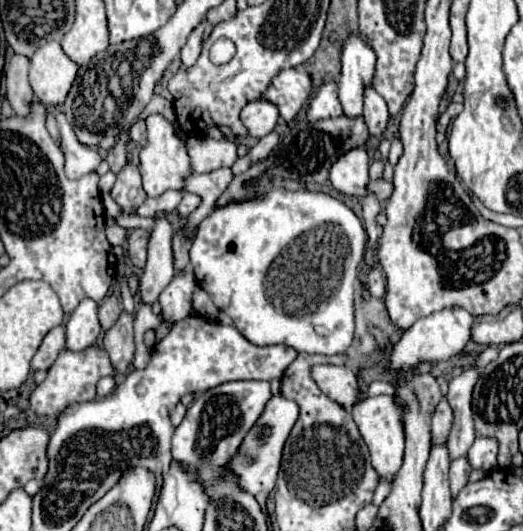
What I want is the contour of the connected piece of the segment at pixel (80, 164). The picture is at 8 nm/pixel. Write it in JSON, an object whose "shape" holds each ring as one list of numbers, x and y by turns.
{"shape":[[61,112,57,114,57,124,59,124,59,148,65,154,67,178,81,178,93,170,97,170,101,164,101,156,99,156,97,148,79,144,79,140,75,138,71,126,67,124,67,120]]}

